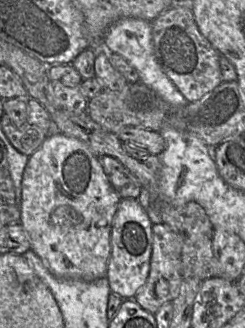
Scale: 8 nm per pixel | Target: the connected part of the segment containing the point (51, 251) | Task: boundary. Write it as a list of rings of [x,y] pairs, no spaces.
[[[61,133],[48,136],[42,145],[31,155],[23,172],[21,183],[21,204],[19,223],[23,226],[29,241],[30,248],[42,259],[48,270],[56,277],[63,279],[77,279],[92,282],[97,279],[105,278],[107,266],[111,254],[111,228],[113,217],[117,211],[121,197],[111,185],[108,177],[96,157],[82,141],[63,135]]]

